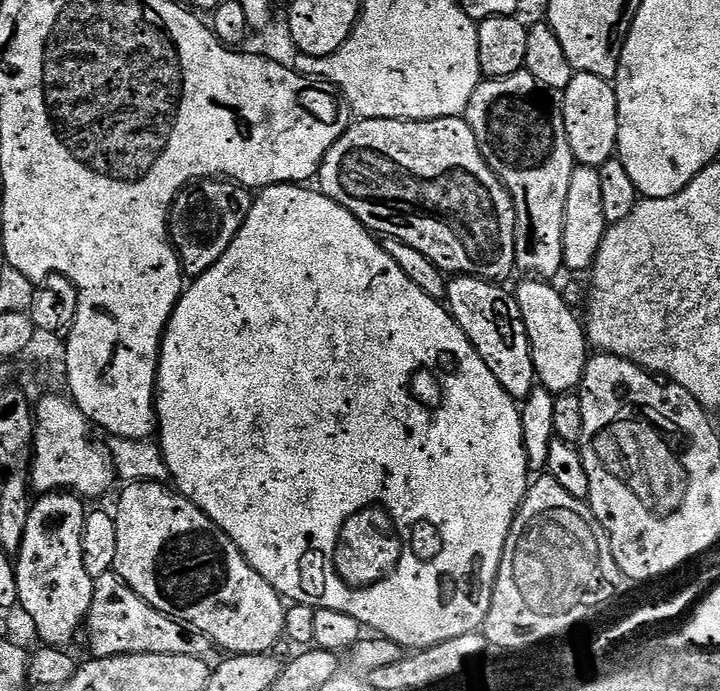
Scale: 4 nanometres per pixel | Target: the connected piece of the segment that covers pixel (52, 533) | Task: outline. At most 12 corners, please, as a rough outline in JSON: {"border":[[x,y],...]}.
{"border":[[63,490],[31,501],[14,560],[19,607],[68,646],[92,605],[86,515]]}

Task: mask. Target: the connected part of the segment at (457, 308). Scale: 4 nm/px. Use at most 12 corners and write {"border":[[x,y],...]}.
{"border":[[453,275],[446,307],[502,390],[538,381],[515,295]]}

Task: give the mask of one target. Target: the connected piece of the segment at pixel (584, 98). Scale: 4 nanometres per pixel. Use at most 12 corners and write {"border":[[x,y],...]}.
{"border":[[577,72],[562,103],[572,157],[617,155],[613,81]]}

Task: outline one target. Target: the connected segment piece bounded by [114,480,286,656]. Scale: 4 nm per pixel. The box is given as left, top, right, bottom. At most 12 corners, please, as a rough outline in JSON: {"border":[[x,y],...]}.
{"border":[[129,483],[116,575],[238,656],[286,604],[202,509]]}

